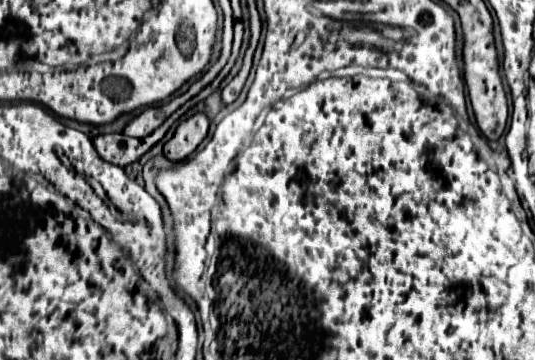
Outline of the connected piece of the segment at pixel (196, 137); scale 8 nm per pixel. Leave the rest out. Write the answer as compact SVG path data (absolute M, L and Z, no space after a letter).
M197 113L193 117L189 117L187 121L183 121L175 135L163 145L163 153L167 159L171 161L181 161L187 155L191 155L197 145L205 139L209 129L209 119L205 113Z

